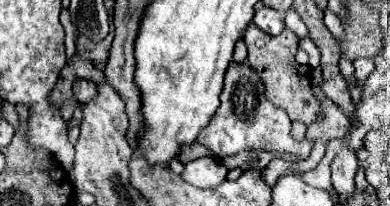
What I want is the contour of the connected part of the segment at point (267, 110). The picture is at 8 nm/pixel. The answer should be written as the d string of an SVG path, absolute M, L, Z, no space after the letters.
M248 61L242 63L230 63L226 69L224 79L224 91L220 97L220 107L210 119L210 125L206 125L196 143L208 147L212 151L212 157L224 159L230 155L236 155L244 149L264 149L272 153L290 153L294 157L306 159L312 151L312 141L296 141L292 137L292 121L290 117L274 107L266 95L264 95L264 83L260 83L258 73L248 65Z

